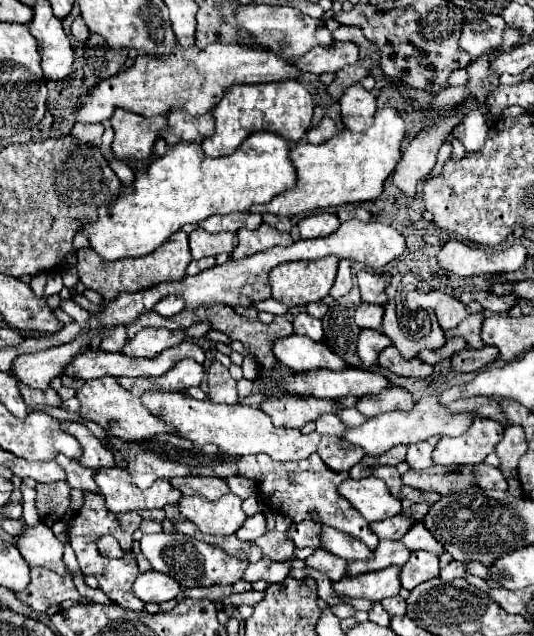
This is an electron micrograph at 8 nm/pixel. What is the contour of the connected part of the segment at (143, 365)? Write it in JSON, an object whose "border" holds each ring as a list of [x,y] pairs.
{"border":[[[182,341],[180,345],[174,345],[170,349],[166,349],[164,353],[160,353],[158,357],[154,359],[136,359],[136,357],[126,357],[122,353],[106,353],[106,351],[98,351],[98,349],[90,349],[90,353],[82,353],[82,357],[76,357],[68,367],[66,367],[66,375],[70,377],[78,377],[78,379],[98,379],[98,377],[106,377],[106,375],[112,375],[112,377],[140,377],[140,375],[152,375],[152,377],[158,377],[162,373],[166,373],[168,369],[172,369],[178,361],[182,359],[194,359],[196,363],[204,363],[204,351],[202,347],[198,347],[196,343],[188,343],[188,341]]]}

